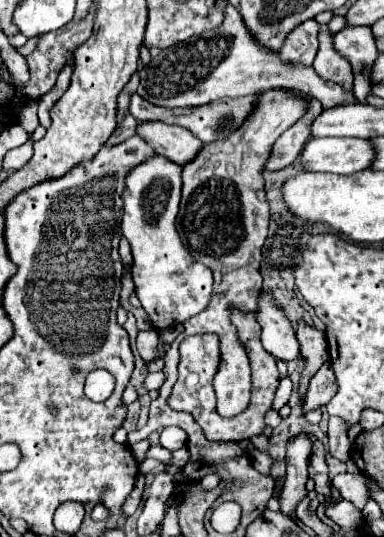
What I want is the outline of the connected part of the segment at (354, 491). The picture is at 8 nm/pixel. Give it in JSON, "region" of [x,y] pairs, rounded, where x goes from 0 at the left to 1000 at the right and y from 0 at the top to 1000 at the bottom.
{"region":[[[896,879],[896,883],[880,883],[865,898],[885,912],[896,931],[917,935],[932,950],[948,946],[948,939],[958,935],[958,905],[953,905],[948,883]]]}

